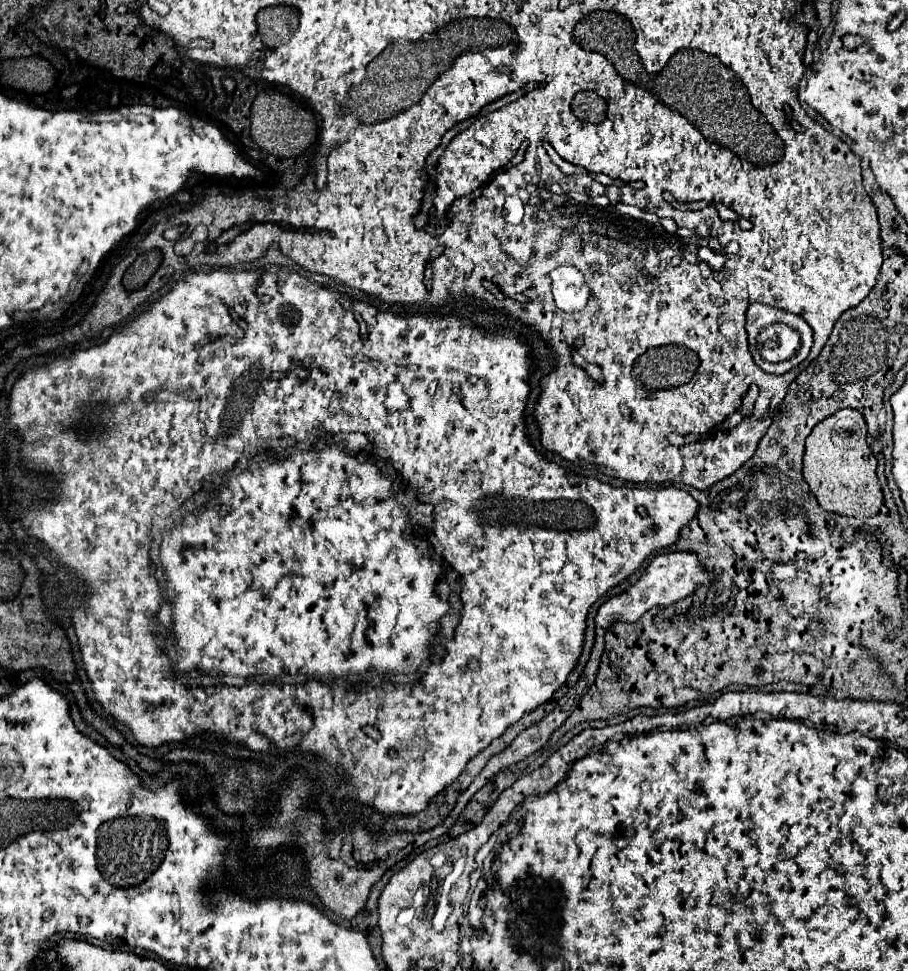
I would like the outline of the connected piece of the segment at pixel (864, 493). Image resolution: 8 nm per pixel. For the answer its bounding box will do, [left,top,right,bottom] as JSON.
[802,408,884,518]

